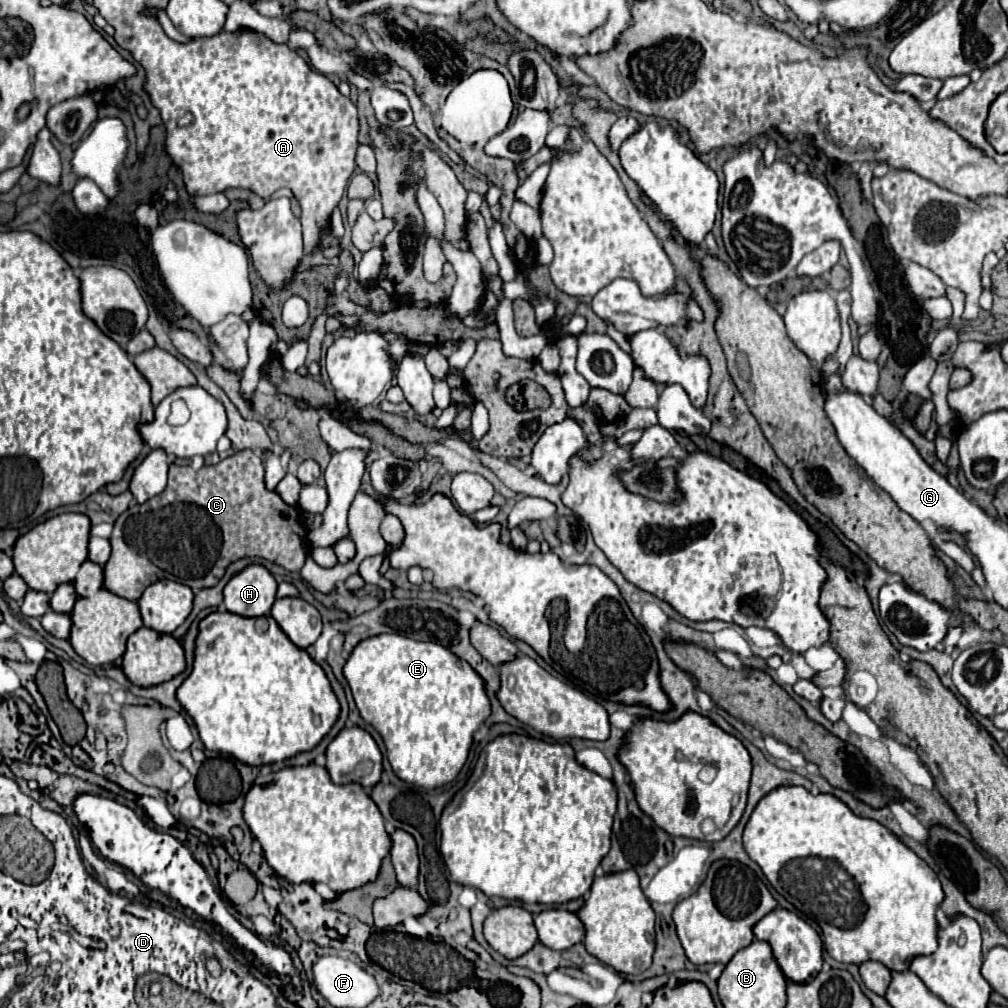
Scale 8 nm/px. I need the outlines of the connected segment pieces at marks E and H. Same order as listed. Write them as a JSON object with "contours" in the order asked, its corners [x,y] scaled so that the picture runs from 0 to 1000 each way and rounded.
{"contours":[[[[375,629],[359,635],[351,643],[341,661],[341,671],[357,710],[379,730],[387,760],[397,774],[419,782],[435,782],[456,768],[468,740],[468,730],[488,704],[476,669],[470,667],[462,655],[446,649],[446,645],[433,637],[415,637],[395,629]]],[[[250,560],[224,579],[222,601],[242,613],[266,611],[274,595],[274,581],[272,571],[262,562]]]]}

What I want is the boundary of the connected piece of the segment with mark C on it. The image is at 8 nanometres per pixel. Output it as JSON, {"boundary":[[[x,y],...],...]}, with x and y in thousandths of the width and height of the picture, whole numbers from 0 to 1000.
{"boundary":[[[238,446],[202,466],[171,460],[165,486],[115,516],[103,579],[111,589],[137,597],[145,581],[161,573],[183,577],[192,587],[214,581],[224,563],[238,554],[264,554],[286,567],[298,567],[308,546],[304,530],[300,508],[264,486],[262,460],[254,448]]]}

